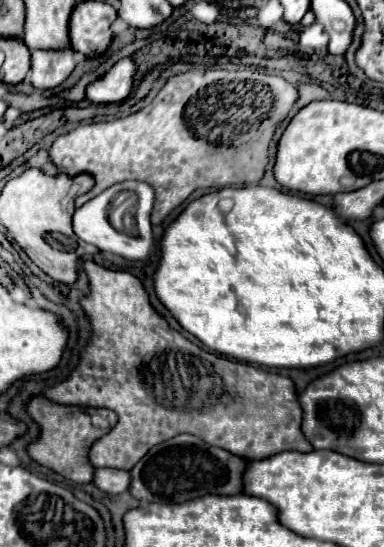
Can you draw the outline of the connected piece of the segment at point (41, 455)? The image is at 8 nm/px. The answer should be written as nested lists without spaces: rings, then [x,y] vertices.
[[[36,397],[28,403],[30,417],[40,427],[40,439],[28,445],[28,453],[40,465],[56,471],[74,483],[90,483],[96,467],[90,463],[88,453],[94,441],[104,437],[116,425],[116,413],[110,409],[92,409],[80,405],[58,405],[46,397]]]

